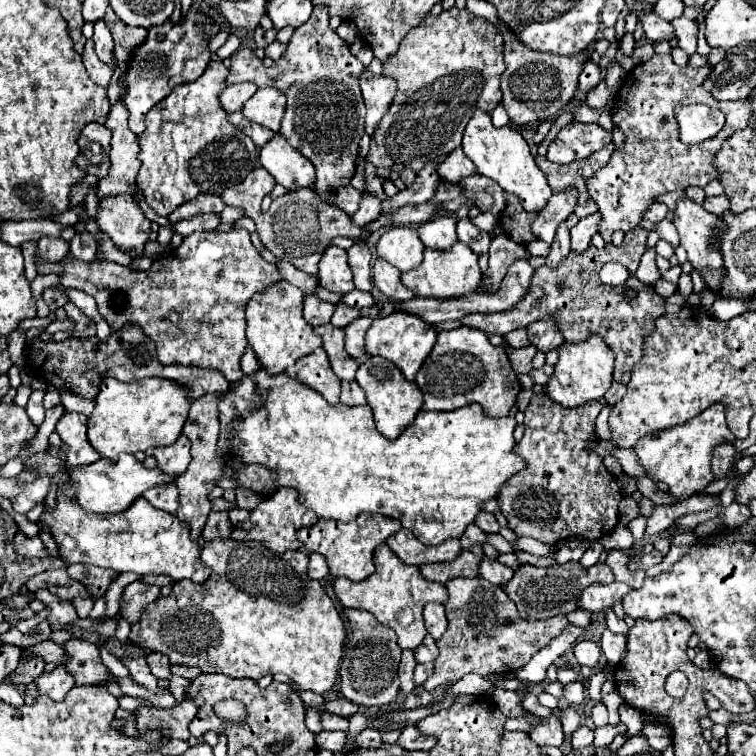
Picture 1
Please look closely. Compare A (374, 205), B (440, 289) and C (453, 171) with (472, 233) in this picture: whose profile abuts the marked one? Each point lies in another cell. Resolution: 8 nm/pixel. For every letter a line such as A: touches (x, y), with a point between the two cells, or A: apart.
A: apart
B: touches (468, 247)
C: apart

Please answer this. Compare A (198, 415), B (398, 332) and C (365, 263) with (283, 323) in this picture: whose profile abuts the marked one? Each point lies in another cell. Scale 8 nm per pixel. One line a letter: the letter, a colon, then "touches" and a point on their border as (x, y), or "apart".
A: apart
B: apart
C: apart

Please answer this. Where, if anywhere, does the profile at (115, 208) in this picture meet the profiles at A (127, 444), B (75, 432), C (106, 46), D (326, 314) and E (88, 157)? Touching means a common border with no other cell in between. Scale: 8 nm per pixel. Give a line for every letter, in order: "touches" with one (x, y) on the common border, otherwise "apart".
A: apart
B: apart
C: apart
D: apart
E: apart

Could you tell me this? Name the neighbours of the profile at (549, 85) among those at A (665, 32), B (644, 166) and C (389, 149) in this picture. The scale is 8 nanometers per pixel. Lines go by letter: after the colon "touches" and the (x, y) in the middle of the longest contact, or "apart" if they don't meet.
A: apart
B: apart
C: touches (504, 69)

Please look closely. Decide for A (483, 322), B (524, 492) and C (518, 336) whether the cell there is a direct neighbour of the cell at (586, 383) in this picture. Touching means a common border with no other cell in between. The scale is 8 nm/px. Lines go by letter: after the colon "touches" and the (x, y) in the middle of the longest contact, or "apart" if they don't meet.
A: touches (604, 343)
B: touches (568, 407)
C: apart

